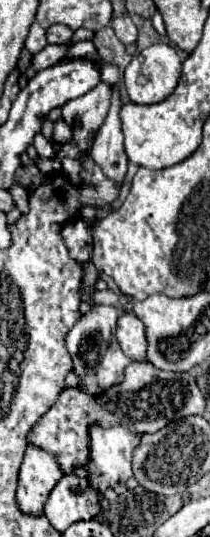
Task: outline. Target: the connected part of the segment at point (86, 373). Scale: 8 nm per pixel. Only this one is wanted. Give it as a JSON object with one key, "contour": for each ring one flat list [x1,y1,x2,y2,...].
{"contour":[[93,305,87,315,79,319,79,323,67,335,67,351,73,359,73,371,79,377,79,387,87,395,101,397,109,387,121,383,125,367,131,359,121,351,115,339,115,323,123,315,123,311,107,305]]}

